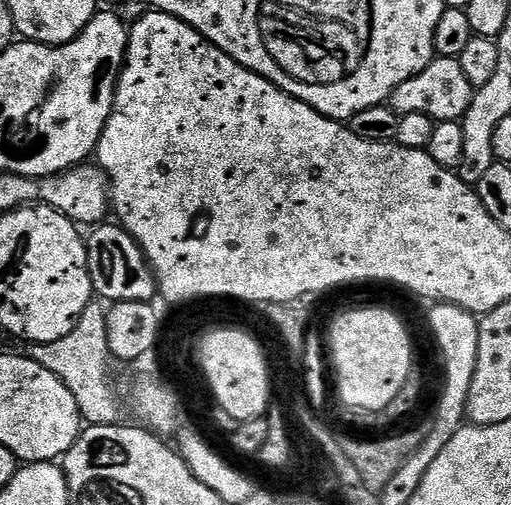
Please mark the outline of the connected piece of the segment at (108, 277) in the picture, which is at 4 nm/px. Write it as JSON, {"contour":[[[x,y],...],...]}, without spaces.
{"contour":[[[105,221],[87,232],[88,272],[92,290],[101,300],[109,304],[118,302],[152,303],[157,298],[156,277],[152,266],[142,249],[123,227],[112,221]]]}

